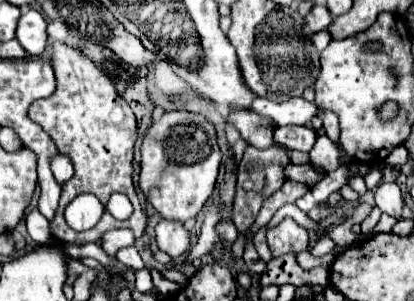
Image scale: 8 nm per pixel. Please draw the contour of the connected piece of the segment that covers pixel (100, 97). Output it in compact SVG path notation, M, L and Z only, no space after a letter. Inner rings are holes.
M55 42L51 66L55 70L57 90L55 90L55 94L51 94L51 98L33 102L29 108L29 118L43 126L43 130L53 138L57 148L63 154L67 154L67 158L75 166L73 178L61 186L59 210L57 210L55 218L51 220L51 234L59 242L87 244L87 242L97 242L101 238L101 234L107 230L131 228L135 234L135 240L139 240L145 234L149 216L137 198L133 178L131 178L131 174L133 174L133 144L137 138L137 122L135 122L133 110L117 94L109 76L103 74L93 64L93 60L89 56L85 56L81 50L61 44L61 42ZM81 192L91 192L101 202L107 202L113 192L121 192L121 194L129 196L129 200L133 204L133 216L129 220L121 222L105 212L93 230L73 232L73 230L69 230L69 226L63 218L63 210Z

